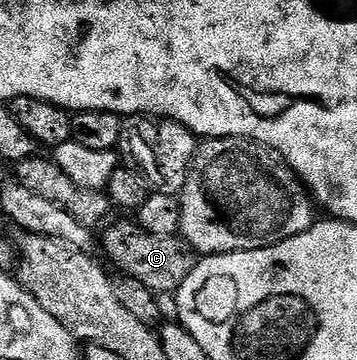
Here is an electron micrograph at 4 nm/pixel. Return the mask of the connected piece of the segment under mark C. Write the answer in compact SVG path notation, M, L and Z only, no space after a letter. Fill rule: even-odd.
M134 220L108 224L101 233L101 245L111 256L120 274L145 283L156 295L174 294L185 283L197 260L195 248L182 235L161 235L145 231Z

